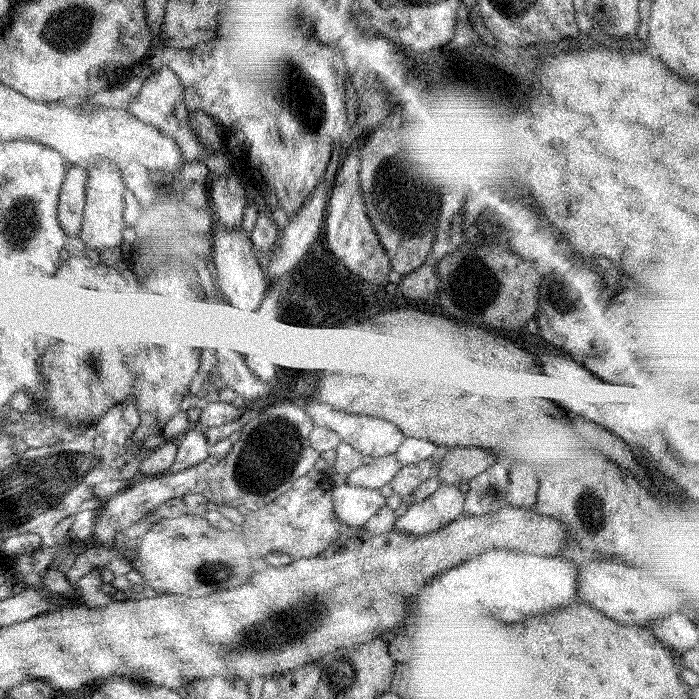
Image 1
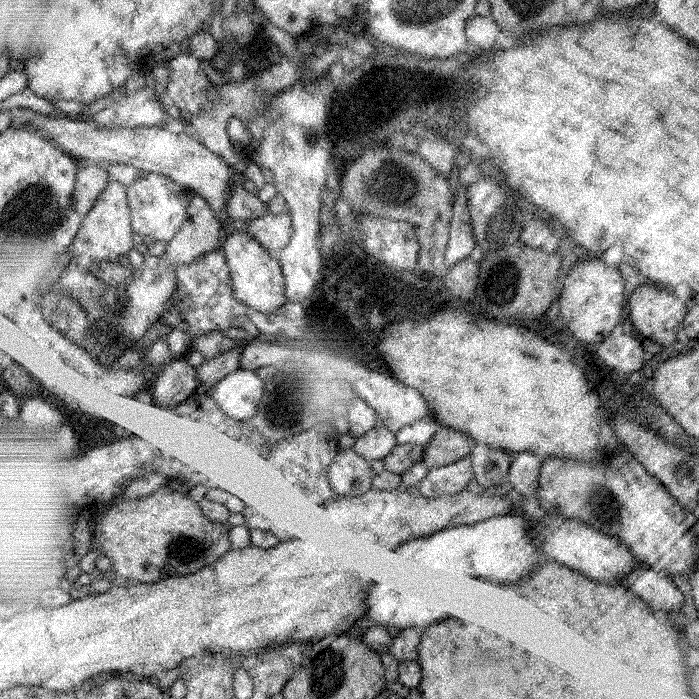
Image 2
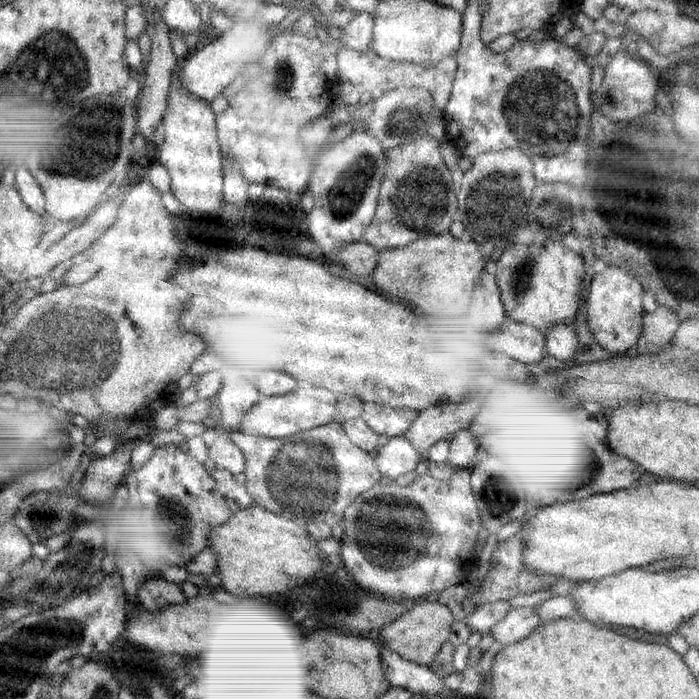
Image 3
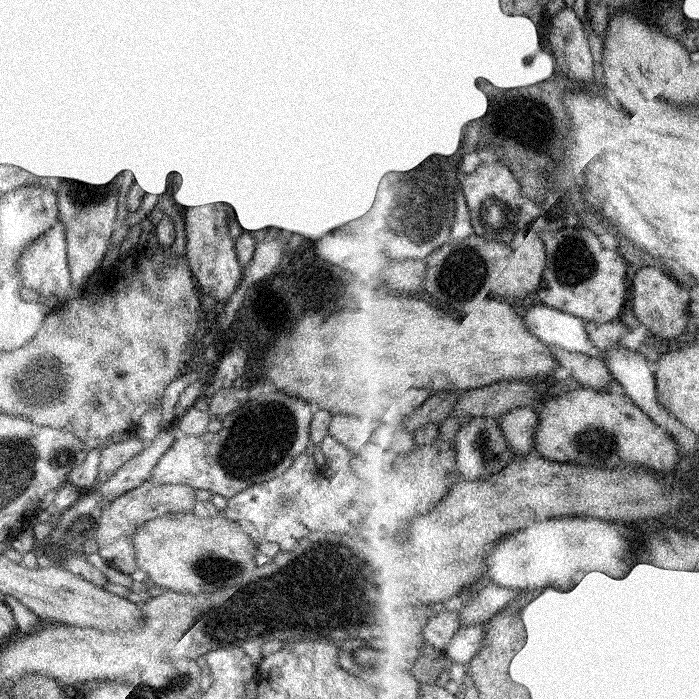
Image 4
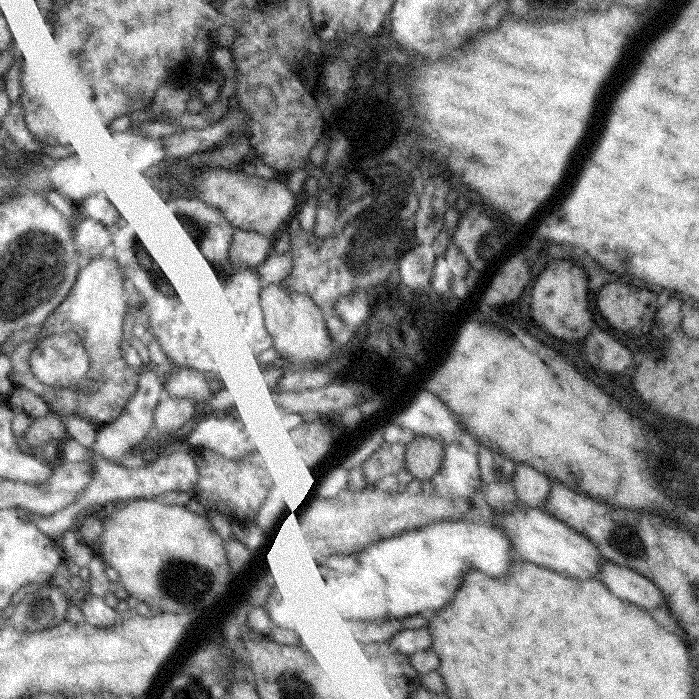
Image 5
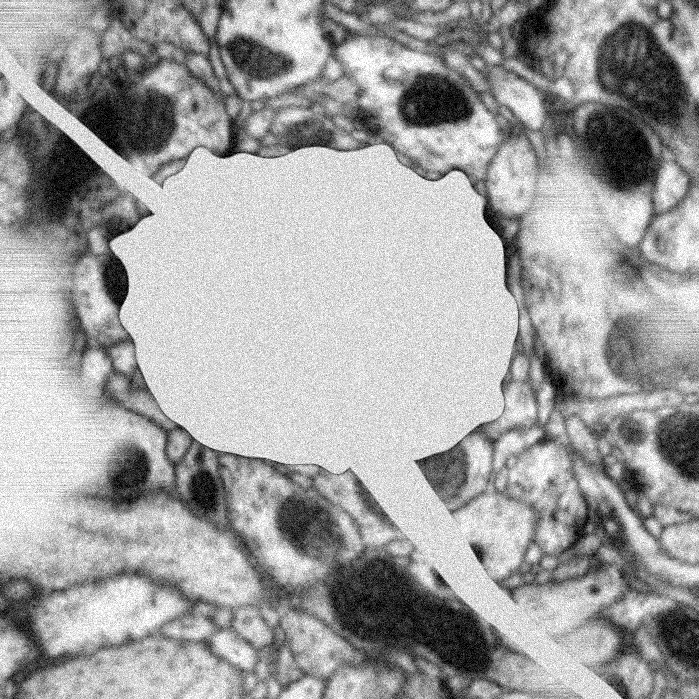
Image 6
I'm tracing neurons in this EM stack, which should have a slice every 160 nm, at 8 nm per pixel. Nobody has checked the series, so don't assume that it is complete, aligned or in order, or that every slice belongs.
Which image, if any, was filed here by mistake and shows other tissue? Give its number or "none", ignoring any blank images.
none

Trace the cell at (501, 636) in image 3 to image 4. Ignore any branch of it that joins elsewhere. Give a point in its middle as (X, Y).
(461, 649)

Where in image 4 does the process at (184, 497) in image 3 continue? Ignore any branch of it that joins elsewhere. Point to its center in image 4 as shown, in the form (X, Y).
(150, 501)

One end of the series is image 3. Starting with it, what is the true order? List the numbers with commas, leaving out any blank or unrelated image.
3, 6, 4, 1, 2, 5

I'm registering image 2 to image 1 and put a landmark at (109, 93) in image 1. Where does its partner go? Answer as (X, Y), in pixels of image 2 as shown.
(116, 98)

